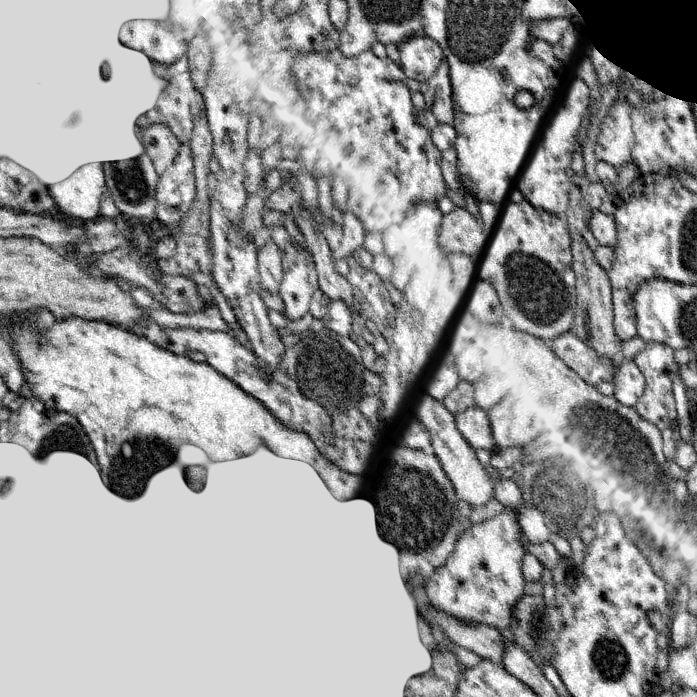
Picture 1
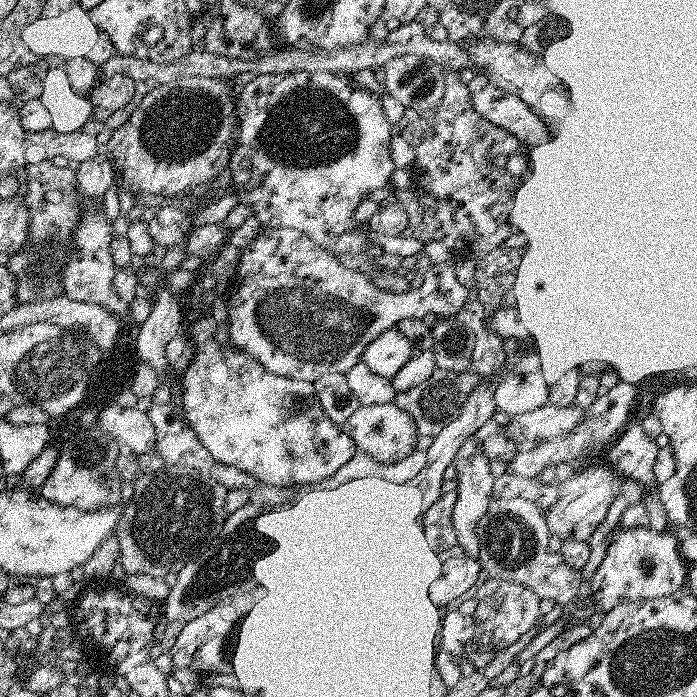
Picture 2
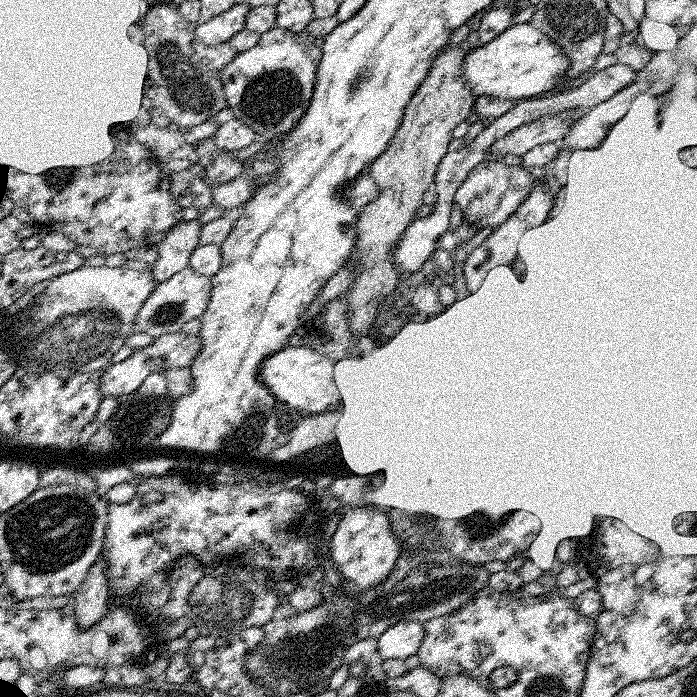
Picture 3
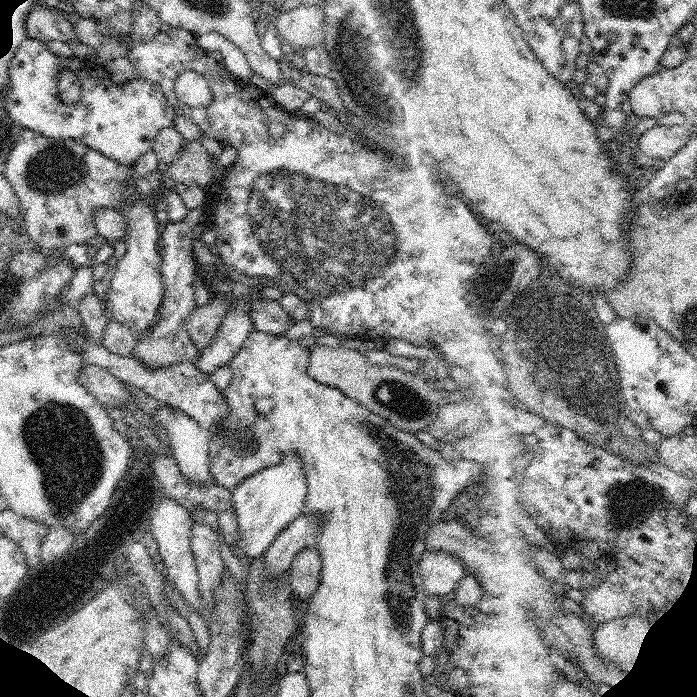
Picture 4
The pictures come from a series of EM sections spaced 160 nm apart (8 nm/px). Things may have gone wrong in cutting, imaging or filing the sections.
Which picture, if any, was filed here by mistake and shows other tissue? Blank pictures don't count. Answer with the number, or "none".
4

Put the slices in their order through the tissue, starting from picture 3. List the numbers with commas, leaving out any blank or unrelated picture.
3, 1, 2

